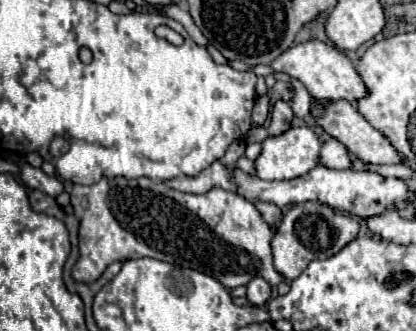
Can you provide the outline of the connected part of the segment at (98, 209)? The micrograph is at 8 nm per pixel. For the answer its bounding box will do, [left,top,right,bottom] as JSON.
[70,177,284,289]

